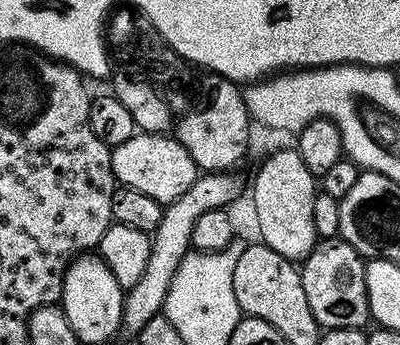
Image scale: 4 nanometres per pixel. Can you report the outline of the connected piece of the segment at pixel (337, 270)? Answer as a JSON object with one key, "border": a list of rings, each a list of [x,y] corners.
{"border":[[[340,237],[315,243],[310,256],[301,260],[304,297],[308,297],[312,317],[316,317],[319,328],[365,328],[371,322],[366,265],[367,260],[362,258],[362,254]]]}

